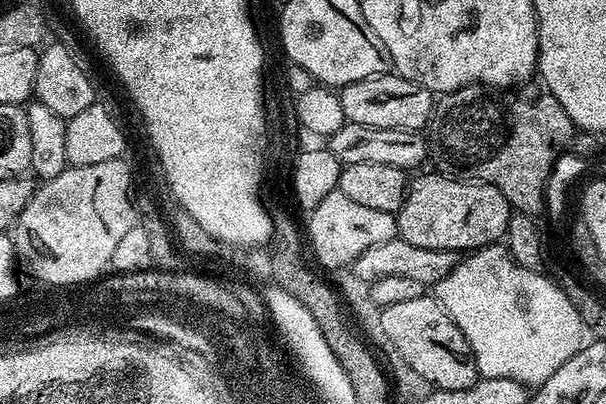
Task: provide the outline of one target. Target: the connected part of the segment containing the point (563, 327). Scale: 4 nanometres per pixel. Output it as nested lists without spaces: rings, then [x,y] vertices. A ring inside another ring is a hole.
[[[500,243],[470,251],[435,286],[435,298],[453,319],[455,326],[467,338],[477,363],[478,373],[484,378],[511,378],[526,386],[540,386],[567,358],[571,358],[583,346],[581,316],[575,310],[571,298],[563,294],[556,279],[548,280],[544,271],[525,268],[509,255],[508,247]]]

